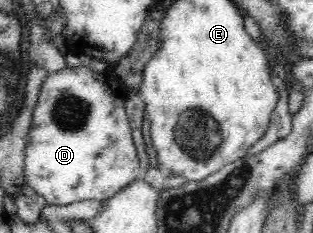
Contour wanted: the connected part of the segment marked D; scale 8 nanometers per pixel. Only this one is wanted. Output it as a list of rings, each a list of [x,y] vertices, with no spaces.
[[[68,64],[63,66],[59,73],[53,73],[43,81],[41,89],[35,104],[30,128],[26,137],[26,149],[23,164],[24,181],[38,193],[47,204],[51,205],[67,205],[77,201],[97,200],[101,202],[107,201],[113,197],[115,193],[119,193],[125,189],[131,181],[135,181],[141,177],[141,169],[139,168],[139,157],[137,156],[137,147],[134,146],[133,138],[131,137],[131,128],[129,127],[129,117],[127,116],[126,103],[130,100],[128,89],[122,85],[121,81],[114,74],[101,74],[94,72],[91,68],[85,66],[69,67]]]

